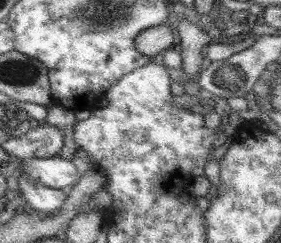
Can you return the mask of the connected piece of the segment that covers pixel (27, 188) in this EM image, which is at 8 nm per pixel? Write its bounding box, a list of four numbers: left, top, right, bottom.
[17,173,66,214]

